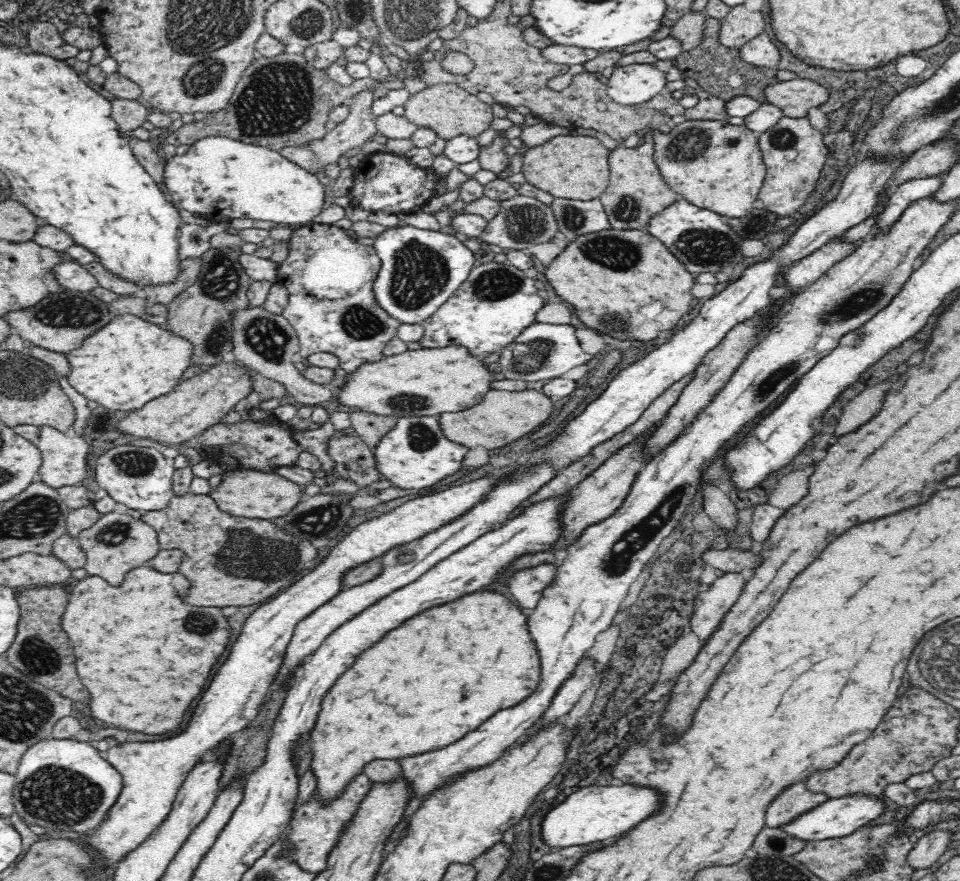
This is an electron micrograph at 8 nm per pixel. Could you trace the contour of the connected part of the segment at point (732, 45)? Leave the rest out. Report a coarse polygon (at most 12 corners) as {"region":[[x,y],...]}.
{"region":[[732,7],[719,22],[719,43],[730,50],[763,34],[760,11]]}

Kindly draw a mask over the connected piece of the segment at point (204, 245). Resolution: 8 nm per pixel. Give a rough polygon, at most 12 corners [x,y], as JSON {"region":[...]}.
{"region":[[184,223],[179,259],[201,257],[211,241],[231,228]]}

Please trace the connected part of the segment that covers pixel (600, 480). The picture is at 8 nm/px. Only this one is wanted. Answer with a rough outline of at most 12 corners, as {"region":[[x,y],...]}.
{"region":[[661,425],[622,446],[577,484],[562,510],[564,534],[550,552],[516,560],[512,572],[554,563],[583,529],[609,518],[649,462]]}

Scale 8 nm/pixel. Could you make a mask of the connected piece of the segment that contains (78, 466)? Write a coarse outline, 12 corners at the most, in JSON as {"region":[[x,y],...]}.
{"region":[[41,426],[38,474],[58,490],[86,478],[84,437]]}

